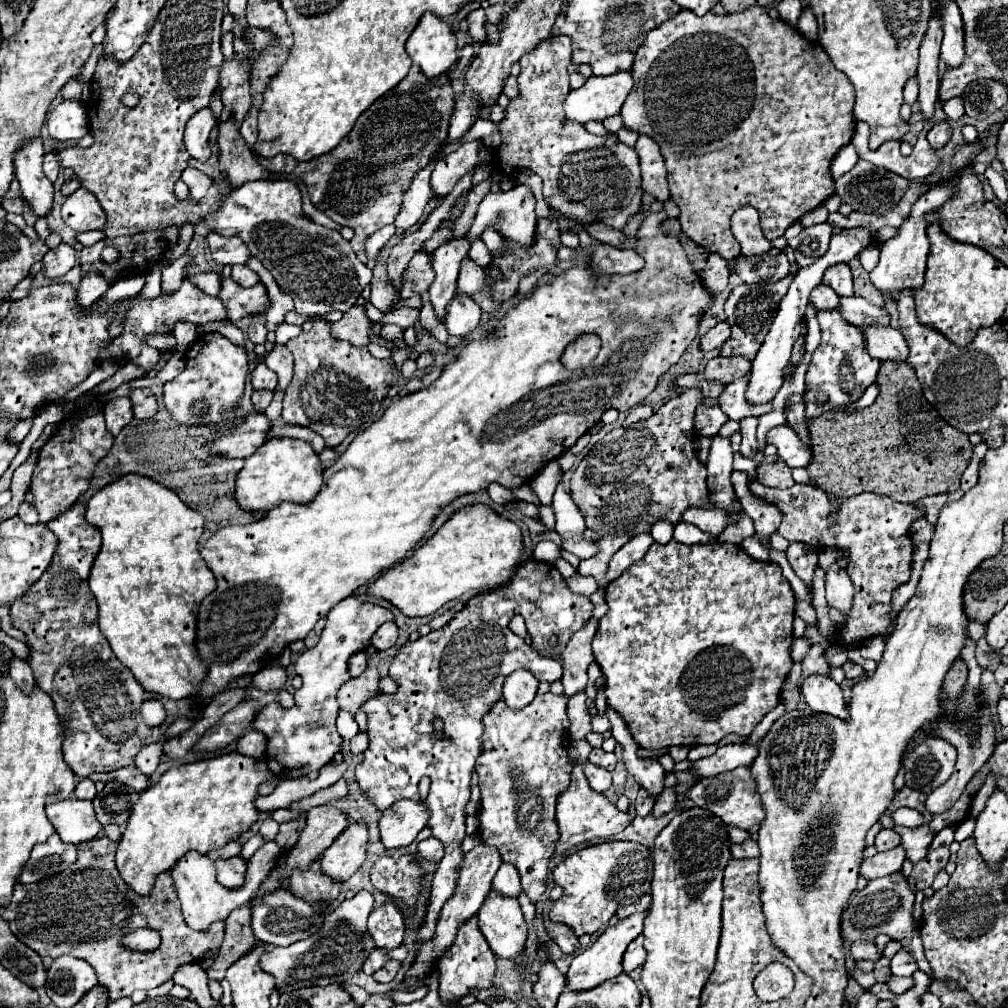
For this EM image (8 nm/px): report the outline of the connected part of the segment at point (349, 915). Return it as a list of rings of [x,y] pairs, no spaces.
[[[360,891],[352,899],[344,899],[336,909],[324,915],[324,925],[314,935],[288,947],[272,947],[264,959],[260,959],[260,967],[274,975],[280,993],[308,985],[350,983],[374,949],[372,935],[366,931],[366,919],[372,907],[374,899],[370,891]]]

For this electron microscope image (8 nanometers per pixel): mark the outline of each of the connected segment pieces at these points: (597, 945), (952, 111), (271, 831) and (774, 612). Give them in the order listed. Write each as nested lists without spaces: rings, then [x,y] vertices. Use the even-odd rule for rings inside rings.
[[[646,913],[632,915],[632,917],[628,917],[628,919],[618,921],[618,923],[612,925],[612,927],[606,927],[606,931],[594,941],[592,947],[584,949],[582,953],[578,953],[578,955],[572,959],[572,965],[570,965],[568,975],[566,975],[566,987],[568,987],[568,989],[576,989],[576,991],[588,991],[588,989],[592,989],[592,987],[604,983],[606,979],[612,979],[612,977],[620,975],[620,973],[622,973],[622,955],[624,955],[628,943],[642,933],[644,915],[646,915]]]
[[[952,97],[944,103],[944,113],[948,115],[948,119],[958,119],[964,115],[964,107],[962,107],[962,99],[960,97]]]
[[[268,813],[268,819],[264,819],[262,825],[260,825],[260,835],[264,835],[268,841],[272,841],[276,837],[276,833],[278,833],[278,823]]]
[[[668,541],[666,545],[652,543],[648,553],[636,561],[626,573],[622,573],[618,579],[614,579],[606,587],[606,603],[608,613],[600,619],[596,637],[592,641],[594,659],[600,665],[604,677],[606,677],[606,699],[608,705],[622,715],[626,721],[634,741],[642,749],[660,749],[660,747],[672,747],[672,745],[710,745],[718,743],[728,733],[736,735],[750,735],[754,727],[760,723],[760,719],[778,705],[780,701],[780,687],[792,669],[792,657],[790,657],[790,643],[792,643],[792,619],[794,619],[794,593],[790,589],[788,579],[784,579],[780,565],[776,563],[762,563],[752,557],[748,557],[738,545],[732,543],[700,543],[700,545],[684,545],[678,541]]]

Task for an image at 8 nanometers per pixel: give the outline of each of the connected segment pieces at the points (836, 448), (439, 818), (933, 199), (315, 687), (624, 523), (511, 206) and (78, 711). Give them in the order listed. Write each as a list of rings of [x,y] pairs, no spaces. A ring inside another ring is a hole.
[[[884,361],[880,365],[876,385],[878,397],[870,407],[846,413],[822,413],[808,421],[814,457],[806,469],[810,473],[810,481],[828,495],[832,513],[838,511],[842,499],[850,499],[864,491],[882,493],[900,503],[916,503],[918,499],[938,493],[954,493],[960,489],[960,477],[970,463],[972,445],[968,435],[948,427],[944,419],[940,421],[938,411],[922,395],[918,377],[908,361]]]
[[[526,559],[522,563],[522,567],[516,571],[516,575],[508,587],[474,595],[464,605],[464,609],[452,617],[452,621],[448,625],[444,625],[442,629],[430,631],[428,635],[424,635],[416,641],[408,641],[392,659],[392,665],[388,671],[388,677],[394,679],[394,683],[398,685],[398,691],[392,695],[376,693],[376,697],[368,699],[362,705],[362,711],[368,717],[370,745],[364,751],[364,761],[356,765],[356,781],[366,791],[366,795],[370,795],[374,799],[376,809],[382,811],[384,807],[390,807],[398,799],[410,799],[412,795],[418,795],[420,779],[424,775],[430,777],[428,797],[424,801],[420,797],[416,797],[416,801],[424,803],[430,811],[428,827],[432,829],[432,835],[444,843],[444,857],[438,861],[438,867],[432,875],[426,917],[424,917],[424,923],[418,927],[418,939],[414,943],[416,953],[420,951],[420,947],[424,943],[432,941],[432,937],[436,933],[436,923],[438,923],[440,911],[442,911],[444,903],[452,897],[458,875],[460,875],[460,863],[464,859],[464,853],[460,847],[462,847],[462,839],[466,837],[464,805],[470,799],[470,779],[472,779],[474,763],[476,763],[476,759],[480,755],[480,747],[482,747],[482,717],[492,709],[496,699],[500,701],[504,679],[510,673],[514,673],[516,669],[532,671],[538,681],[548,681],[548,683],[558,681],[562,677],[560,655],[562,655],[568,639],[572,637],[572,633],[576,633],[584,625],[584,621],[592,617],[592,609],[594,609],[592,601],[588,597],[572,593],[566,585],[566,579],[560,575],[560,571],[554,565],[540,563],[536,559]],[[514,615],[524,615],[526,629],[532,639],[530,645],[524,643],[522,637],[516,637],[510,631],[508,625]],[[552,635],[558,637],[556,647],[548,645]],[[434,717],[444,719],[444,733],[450,741],[440,741],[434,735],[434,729],[432,729]]]
[[[952,177],[940,179],[938,183],[934,183],[926,193],[922,193],[918,197],[918,201],[912,205],[910,215],[904,219],[904,223],[898,227],[898,235],[884,241],[880,245],[880,261],[874,267],[874,271],[870,271],[870,279],[872,283],[890,299],[896,297],[898,291],[902,289],[916,289],[924,283],[924,271],[926,271],[926,257],[928,257],[928,237],[926,237],[926,215],[934,213],[938,207],[942,207],[944,203],[948,203],[954,193],[958,189],[958,183],[952,183]]]
[[[354,595],[342,599],[330,609],[318,645],[306,649],[294,665],[296,673],[302,677],[302,687],[294,693],[294,707],[282,709],[280,705],[268,703],[260,709],[252,725],[268,737],[266,763],[274,775],[280,779],[304,777],[310,771],[322,769],[338,751],[342,751],[342,737],[338,735],[334,723],[340,711],[336,703],[336,691],[340,683],[346,683],[350,677],[348,659],[354,653],[364,651],[370,645],[376,629],[386,621],[394,621],[392,611],[376,603],[364,603]]]
[[[690,389],[668,399],[650,419],[612,429],[598,439],[578,463],[570,479],[572,501],[584,519],[610,519],[604,535],[594,541],[598,553],[580,561],[580,575],[592,575],[602,583],[610,557],[634,535],[650,533],[656,521],[670,521],[676,525],[690,507],[716,509],[706,487],[706,465],[700,463],[694,453],[698,435],[694,429],[694,409],[700,397],[700,389]]]
[[[516,185],[514,189],[510,189],[506,193],[504,191],[488,193],[480,201],[478,213],[474,217],[474,223],[472,223],[466,239],[474,241],[476,237],[480,237],[480,233],[484,233],[488,227],[492,227],[502,237],[520,243],[524,249],[530,249],[536,243],[536,225],[538,225],[538,217],[534,213],[534,195],[530,193],[530,189],[526,185]]]
[[[74,503],[64,513],[60,513],[56,519],[48,521],[48,529],[56,535],[58,545],[56,553],[52,557],[50,567],[42,573],[42,577],[34,583],[32,589],[28,589],[28,595],[20,603],[12,603],[10,607],[10,619],[12,625],[26,633],[28,647],[30,647],[30,667],[34,671],[36,685],[46,691],[54,699],[54,707],[58,717],[64,723],[64,759],[72,767],[76,775],[90,775],[96,771],[110,771],[116,767],[132,765],[134,757],[144,745],[156,743],[160,737],[166,735],[166,729],[178,719],[178,717],[190,717],[192,721],[200,715],[202,701],[198,697],[184,697],[176,703],[180,703],[180,709],[176,713],[168,713],[166,721],[158,727],[146,727],[140,719],[140,705],[146,699],[164,699],[158,693],[144,691],[144,687],[132,677],[130,669],[124,667],[118,657],[112,653],[108,641],[100,637],[100,629],[96,625],[96,599],[88,587],[88,573],[92,567],[92,559],[96,557],[96,551],[100,551],[100,531],[96,525],[90,525],[86,521],[86,509],[80,503]]]

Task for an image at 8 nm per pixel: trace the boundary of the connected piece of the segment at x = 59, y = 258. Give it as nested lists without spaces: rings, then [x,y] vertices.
[[[60,243],[56,249],[50,249],[44,259],[44,273],[48,277],[62,277],[76,263],[76,249],[68,243]]]

